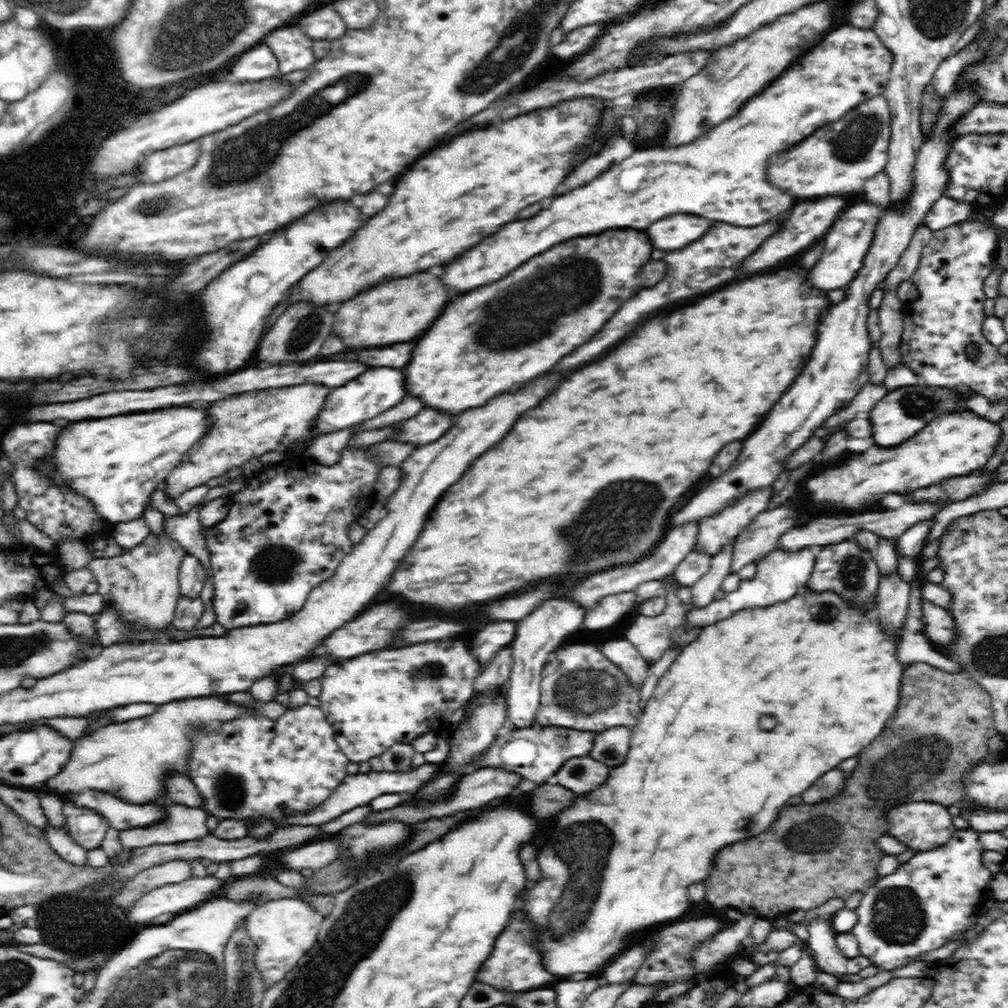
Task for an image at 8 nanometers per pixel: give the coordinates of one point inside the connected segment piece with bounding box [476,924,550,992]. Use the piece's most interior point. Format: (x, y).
(511, 966)

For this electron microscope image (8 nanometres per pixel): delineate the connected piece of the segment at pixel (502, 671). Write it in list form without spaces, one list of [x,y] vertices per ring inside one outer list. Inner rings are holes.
[[[511,646],[500,650],[493,660],[484,667],[483,674],[474,682],[474,695],[470,700],[482,693],[491,693],[494,689],[500,688],[508,681],[513,665]]]

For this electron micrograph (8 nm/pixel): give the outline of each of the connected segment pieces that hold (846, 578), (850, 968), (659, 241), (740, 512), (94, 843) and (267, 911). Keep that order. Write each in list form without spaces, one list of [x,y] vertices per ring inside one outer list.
[[[848,539],[841,543],[824,545],[823,549],[815,556],[815,565],[805,586],[812,592],[833,592],[840,598],[848,600],[852,606],[864,608],[866,616],[876,618],[874,600],[877,600],[877,591],[881,577],[877,562],[871,555],[871,551],[862,548],[856,539]]]
[[[832,915],[829,919],[814,920],[806,928],[809,937],[805,943],[808,951],[812,950],[810,954],[816,960],[816,966],[820,971],[824,970],[834,976],[850,976],[850,974],[858,974],[868,966],[874,966],[874,962],[866,957],[864,960],[846,958],[846,955],[836,948],[834,936],[837,932],[833,929],[831,918]]]
[[[668,216],[648,226],[646,234],[654,248],[672,252],[704,236],[708,228],[710,222],[702,216]]]
[[[772,486],[751,491],[749,495],[742,496],[742,499],[734,500],[733,504],[722,508],[718,515],[703,519],[698,527],[693,550],[716,556],[726,544],[730,544],[742,533],[759,512],[768,509],[771,498]]]
[[[65,800],[62,813],[66,819],[65,827],[78,843],[86,850],[100,847],[106,830],[110,827],[108,821],[89,808],[78,808]]]
[[[282,897],[278,900],[269,900],[265,903],[261,903],[256,906],[245,922],[246,931],[248,931],[248,937],[252,939],[256,950],[254,950],[254,965],[256,970],[262,975],[262,981],[264,981],[264,987],[268,990],[269,986],[274,984],[274,980],[282,980],[285,974],[294,968],[302,957],[315,945],[318,941],[318,931],[323,924],[323,920],[315,912],[310,910],[309,904],[306,901],[296,898]]]

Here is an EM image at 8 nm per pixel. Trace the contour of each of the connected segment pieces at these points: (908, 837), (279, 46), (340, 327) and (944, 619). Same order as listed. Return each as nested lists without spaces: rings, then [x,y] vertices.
[[[934,802],[900,804],[886,812],[886,821],[890,824],[890,836],[916,852],[933,851],[938,846],[944,846],[958,830],[952,823],[952,818],[947,807]]]
[[[278,28],[266,36],[266,44],[280,62],[280,72],[288,74],[304,70],[316,62],[312,54],[312,40],[300,28]]]
[[[436,266],[426,272],[416,272],[406,278],[378,284],[368,292],[360,292],[352,300],[344,302],[336,312],[338,318],[334,320],[334,332],[340,332],[344,344],[350,348],[410,342],[430,328],[430,324],[450,302],[450,290],[442,284],[442,272],[444,266]]]
[[[930,601],[921,602],[921,622],[925,635],[935,646],[943,646],[954,641],[954,622],[949,611]]]

